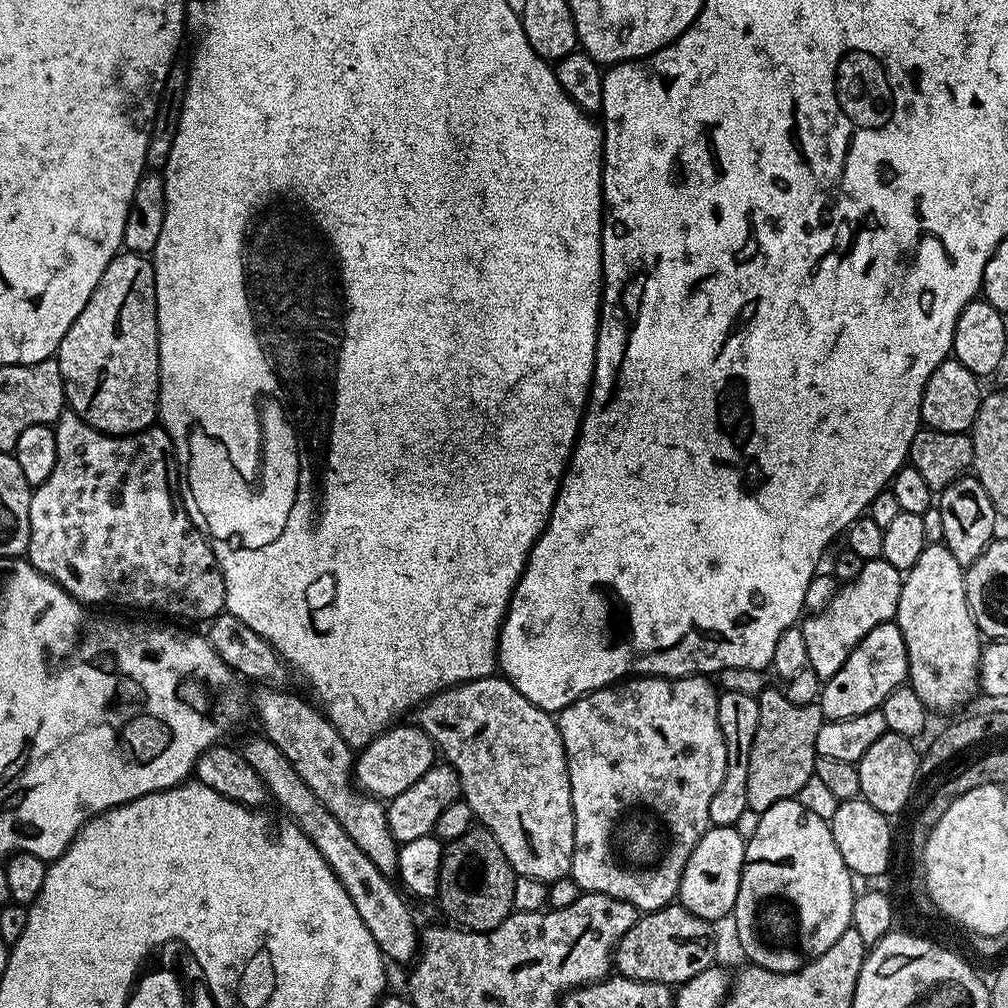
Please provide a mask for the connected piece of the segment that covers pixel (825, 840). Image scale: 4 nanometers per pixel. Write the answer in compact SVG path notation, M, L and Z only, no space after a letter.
M796 798L783 800L774 806L770 806L770 810L760 813L758 832L746 841L744 845L744 869L742 870L740 889L738 890L738 898L736 899L734 909L736 936L740 939L740 944L744 947L745 954L752 959L749 961L755 967L765 968L771 972L794 972L796 969L804 967L809 960L815 960L817 956L826 954L826 950L830 950L830 946L834 946L834 942L838 942L838 938L842 938L842 934L852 923L852 902L854 899L854 891L852 892L853 873L848 871L846 862L842 862L842 854L838 854L838 846L834 842L834 834L829 821L825 817L823 820L818 813L811 812L806 805L799 804L800 802Z

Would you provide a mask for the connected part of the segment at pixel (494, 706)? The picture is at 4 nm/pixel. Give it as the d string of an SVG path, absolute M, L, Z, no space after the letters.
M493 674L481 680L471 680L465 684L456 684L452 688L445 688L444 691L436 693L435 696L428 697L427 700L421 703L418 715L420 715L418 727L432 739L432 743L436 745L439 755L447 763L451 764L458 774L462 799L470 806L473 817L483 827L487 828L490 834L494 834L498 846L502 846L502 854L506 854L506 858L517 876L529 876L545 882L553 882L567 877L572 871L574 826L576 823L574 822L574 806L572 805L572 795L570 794L570 774L568 773L568 763L564 753L564 743L560 737L559 723L554 719L553 713L534 706L534 702L527 700L509 680L504 679L503 675Z

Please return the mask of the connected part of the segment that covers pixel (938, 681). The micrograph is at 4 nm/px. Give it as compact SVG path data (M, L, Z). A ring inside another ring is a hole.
M944 543L929 544L904 576L895 624L902 630L908 655L908 680L933 713L960 708L980 683L982 633L966 598L966 569Z

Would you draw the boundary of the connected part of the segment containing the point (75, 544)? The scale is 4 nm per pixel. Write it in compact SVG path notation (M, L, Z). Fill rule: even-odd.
M70 410L61 412L59 418L54 425L56 430L56 461L54 462L54 470L50 470L50 478L46 478L46 482L35 485L32 501L30 502L30 542L28 543L28 550L26 558L37 568L42 574L46 574L54 582L58 582L58 586L62 586L62 590L69 592L75 600L80 601L81 604L89 606L100 606L96 604L117 604L120 608L153 608L156 612L161 612L161 617L172 618L168 616L181 616L184 620L204 620L203 622L211 622L225 611L224 599L226 598L226 582L224 575L220 569L220 564L216 560L214 550L208 544L208 537L204 535L200 529L194 526L194 522L188 516L188 511L184 509L184 498L182 495L182 477L178 471L176 463L176 447L172 444L172 440L168 436L168 432L162 426L153 426L136 432L133 436L107 436L104 432L94 430L94 426L90 426L86 422L82 422L82 418L78 418L78 414L74 414Z

